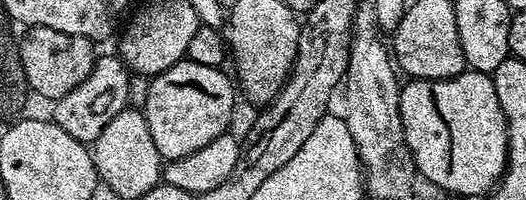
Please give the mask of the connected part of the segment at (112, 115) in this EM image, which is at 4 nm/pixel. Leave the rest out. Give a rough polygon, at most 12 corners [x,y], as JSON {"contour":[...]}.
{"contour":[[99,56],[88,79],[53,102],[52,119],[93,143],[131,104],[121,56]]}

